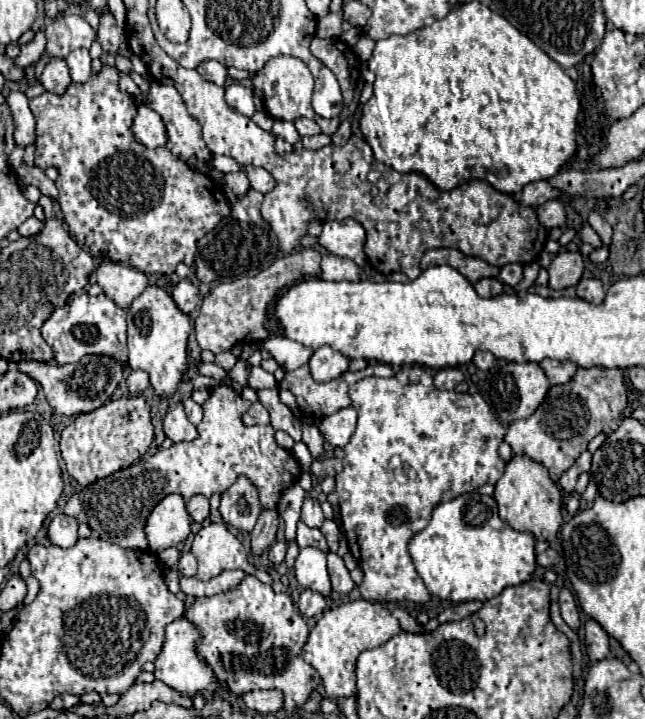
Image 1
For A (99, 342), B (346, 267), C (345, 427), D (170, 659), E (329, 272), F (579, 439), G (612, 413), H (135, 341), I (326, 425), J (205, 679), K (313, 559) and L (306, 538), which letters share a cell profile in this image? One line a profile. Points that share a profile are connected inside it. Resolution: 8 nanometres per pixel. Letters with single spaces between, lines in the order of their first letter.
A
B E
C I
D J
F G
H
K
L

